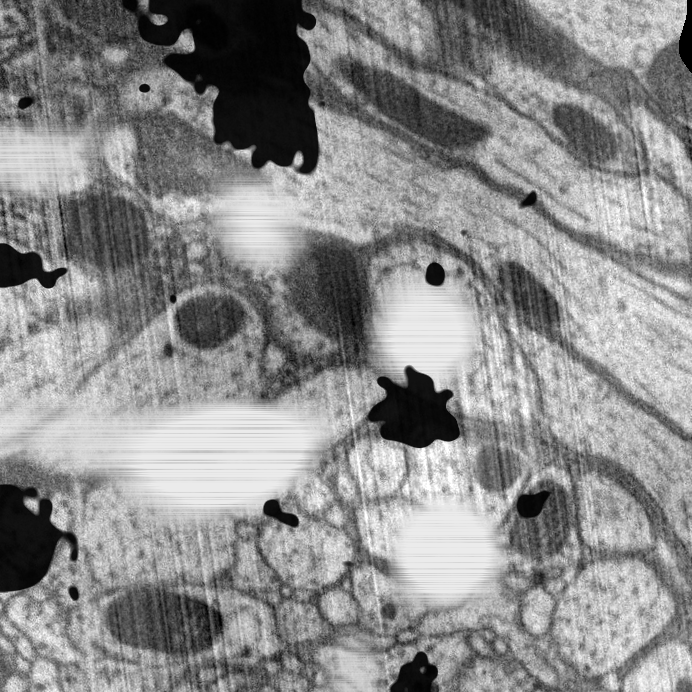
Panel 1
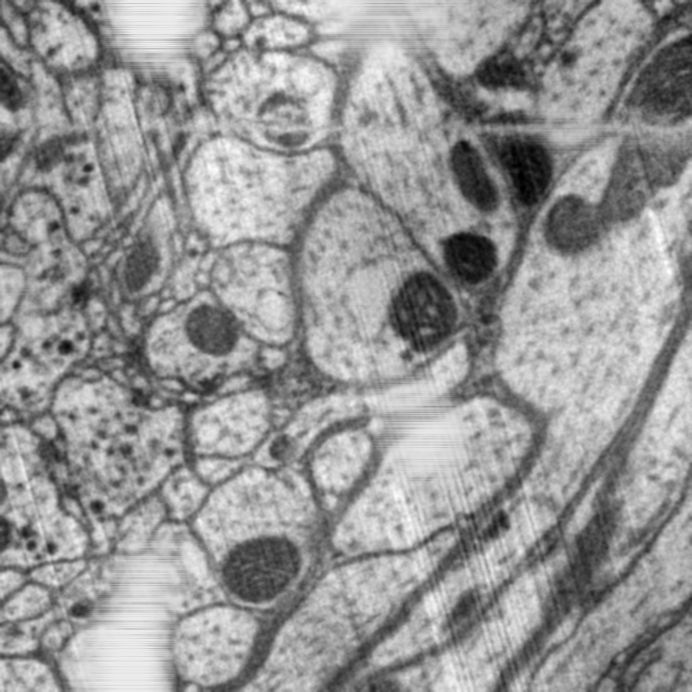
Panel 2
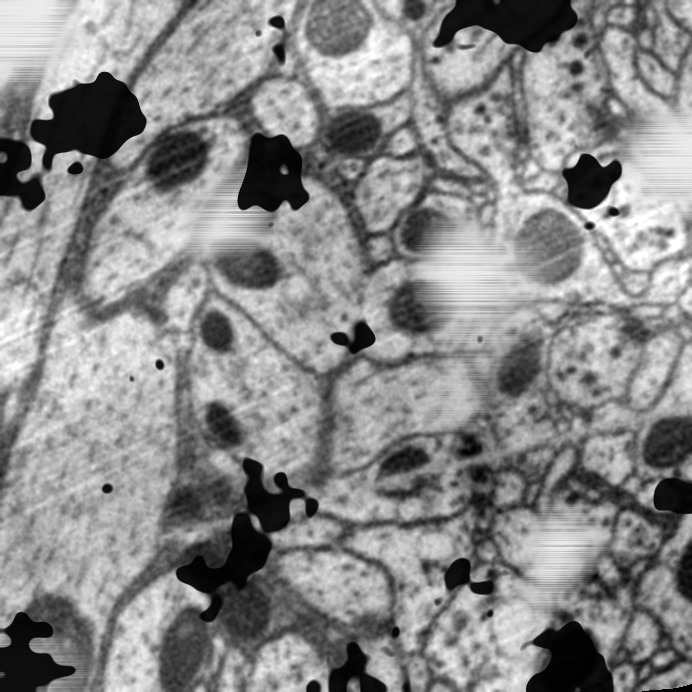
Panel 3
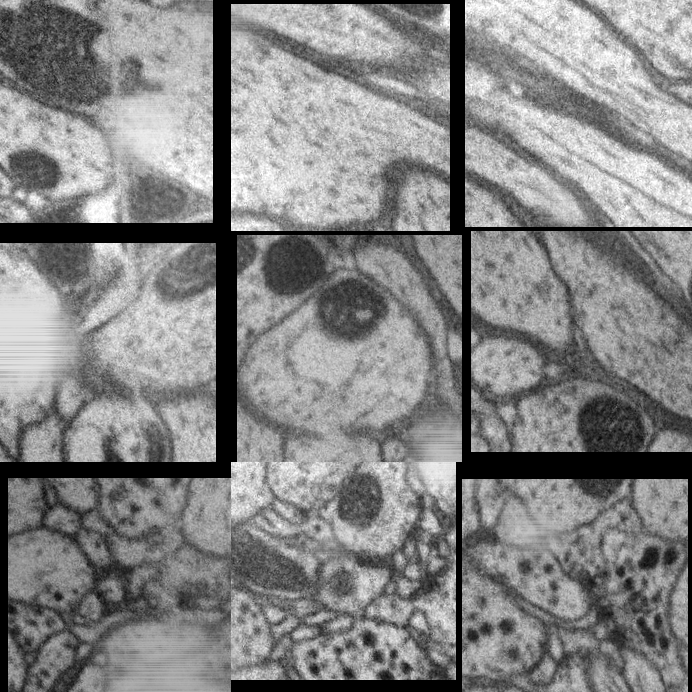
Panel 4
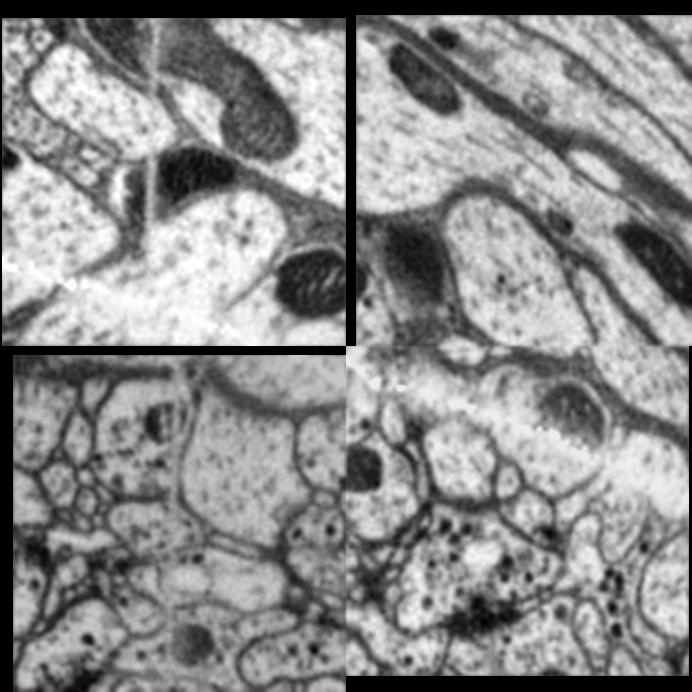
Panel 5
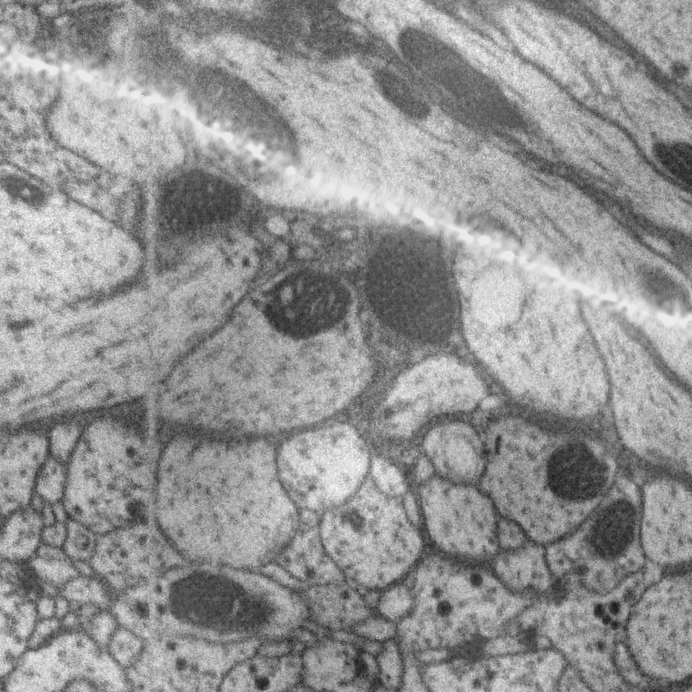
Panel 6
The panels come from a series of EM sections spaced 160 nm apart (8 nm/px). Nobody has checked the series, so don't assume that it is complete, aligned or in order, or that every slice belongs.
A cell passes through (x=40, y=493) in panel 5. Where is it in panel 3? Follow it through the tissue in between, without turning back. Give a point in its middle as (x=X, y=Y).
(x=522, y=538)

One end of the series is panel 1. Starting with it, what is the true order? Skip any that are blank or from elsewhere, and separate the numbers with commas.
1, 6, 5, 2, 4, 3

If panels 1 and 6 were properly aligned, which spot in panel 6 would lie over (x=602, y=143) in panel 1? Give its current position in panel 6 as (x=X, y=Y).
(x=682, y=162)

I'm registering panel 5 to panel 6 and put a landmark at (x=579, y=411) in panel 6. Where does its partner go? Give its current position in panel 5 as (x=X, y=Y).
(x=568, y=375)

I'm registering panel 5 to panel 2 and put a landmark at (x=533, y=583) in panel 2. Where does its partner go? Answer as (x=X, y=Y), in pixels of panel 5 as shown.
(x=613, y=169)

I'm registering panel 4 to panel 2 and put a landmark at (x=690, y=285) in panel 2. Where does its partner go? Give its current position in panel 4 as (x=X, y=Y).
(x=274, y=48)

